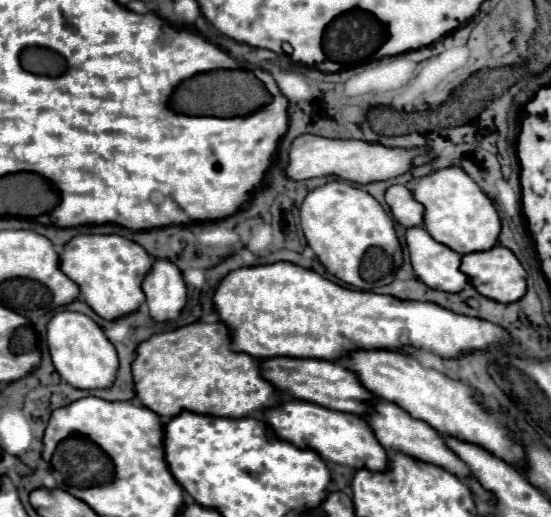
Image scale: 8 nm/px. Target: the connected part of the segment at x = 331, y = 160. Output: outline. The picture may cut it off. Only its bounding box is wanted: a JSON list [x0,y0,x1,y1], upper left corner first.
[285,134,427,184]

